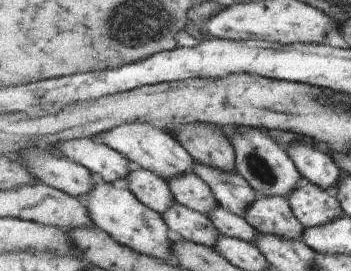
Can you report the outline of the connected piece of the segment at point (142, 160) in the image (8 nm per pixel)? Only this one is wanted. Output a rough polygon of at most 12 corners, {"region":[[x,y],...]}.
{"region":[[129,123],[93,137],[169,181],[194,156],[164,128]]}

